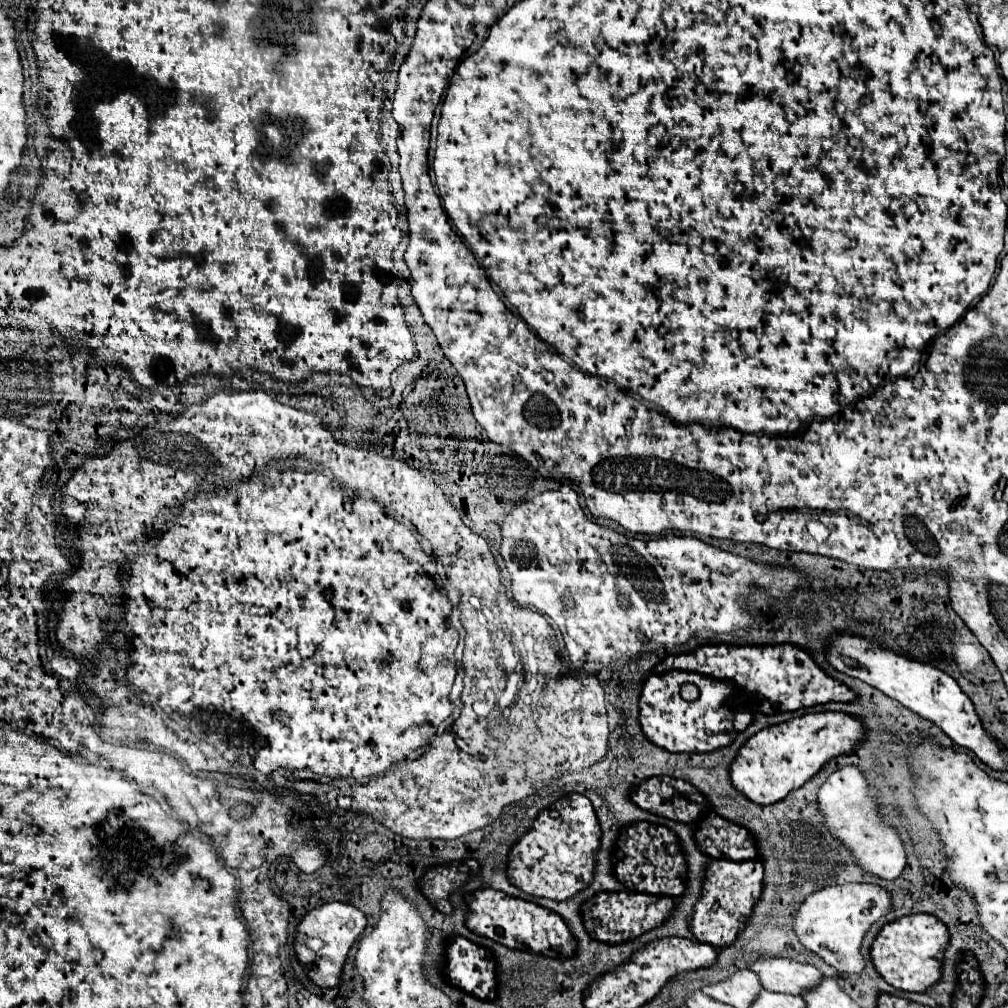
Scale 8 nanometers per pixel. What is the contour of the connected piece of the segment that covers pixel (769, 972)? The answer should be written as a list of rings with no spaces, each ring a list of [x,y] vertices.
[[[761,957],[749,969],[755,971],[763,989],[789,995],[803,995],[803,991],[815,987],[823,979],[823,973],[813,965],[785,957]]]

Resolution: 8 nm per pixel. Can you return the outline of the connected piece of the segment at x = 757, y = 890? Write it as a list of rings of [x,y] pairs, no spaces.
[[[709,859],[705,865],[705,877],[703,877],[703,889],[701,889],[701,897],[693,907],[693,913],[689,917],[689,927],[691,933],[697,937],[697,941],[701,943],[711,943],[713,947],[719,945],[729,945],[737,939],[737,933],[745,927],[747,917],[751,915],[753,905],[757,903],[759,895],[763,889],[763,867],[759,861],[751,859],[751,861],[731,861],[731,859]]]

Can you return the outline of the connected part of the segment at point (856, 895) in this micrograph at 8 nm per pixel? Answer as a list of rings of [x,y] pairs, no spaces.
[[[845,883],[827,885],[811,893],[795,911],[793,931],[799,943],[817,953],[825,963],[835,967],[839,973],[861,973],[865,961],[861,957],[861,941],[869,927],[891,909],[891,895],[879,885],[867,883]]]

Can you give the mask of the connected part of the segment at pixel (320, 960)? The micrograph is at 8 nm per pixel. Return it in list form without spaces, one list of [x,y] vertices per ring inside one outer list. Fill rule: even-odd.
[[[323,903],[303,915],[303,919],[297,925],[293,947],[295,947],[299,963],[305,967],[311,983],[315,983],[317,987],[323,987],[323,989],[335,987],[339,983],[339,971],[347,959],[347,951],[351,949],[353,941],[363,933],[365,925],[367,925],[365,915],[347,903]],[[307,937],[319,937],[323,941],[323,947],[319,951],[307,949],[303,943],[303,939],[307,939]]]

